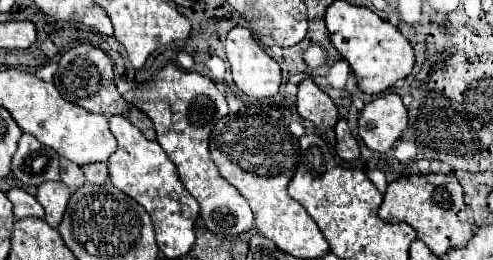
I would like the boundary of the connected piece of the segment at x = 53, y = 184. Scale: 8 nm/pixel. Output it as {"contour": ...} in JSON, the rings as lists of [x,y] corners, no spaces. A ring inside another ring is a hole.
{"contour":[[[49,181],[37,187],[37,201],[43,205],[45,221],[51,227],[59,225],[65,213],[65,207],[69,203],[69,197],[71,197],[71,191],[63,181]]]}

